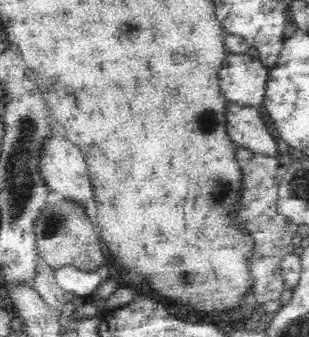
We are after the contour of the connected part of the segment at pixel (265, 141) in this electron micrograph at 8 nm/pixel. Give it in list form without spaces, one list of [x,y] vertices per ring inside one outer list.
[[[227,103],[228,135],[237,147],[244,147],[256,155],[278,156],[278,142],[270,134],[262,112],[255,106]]]

